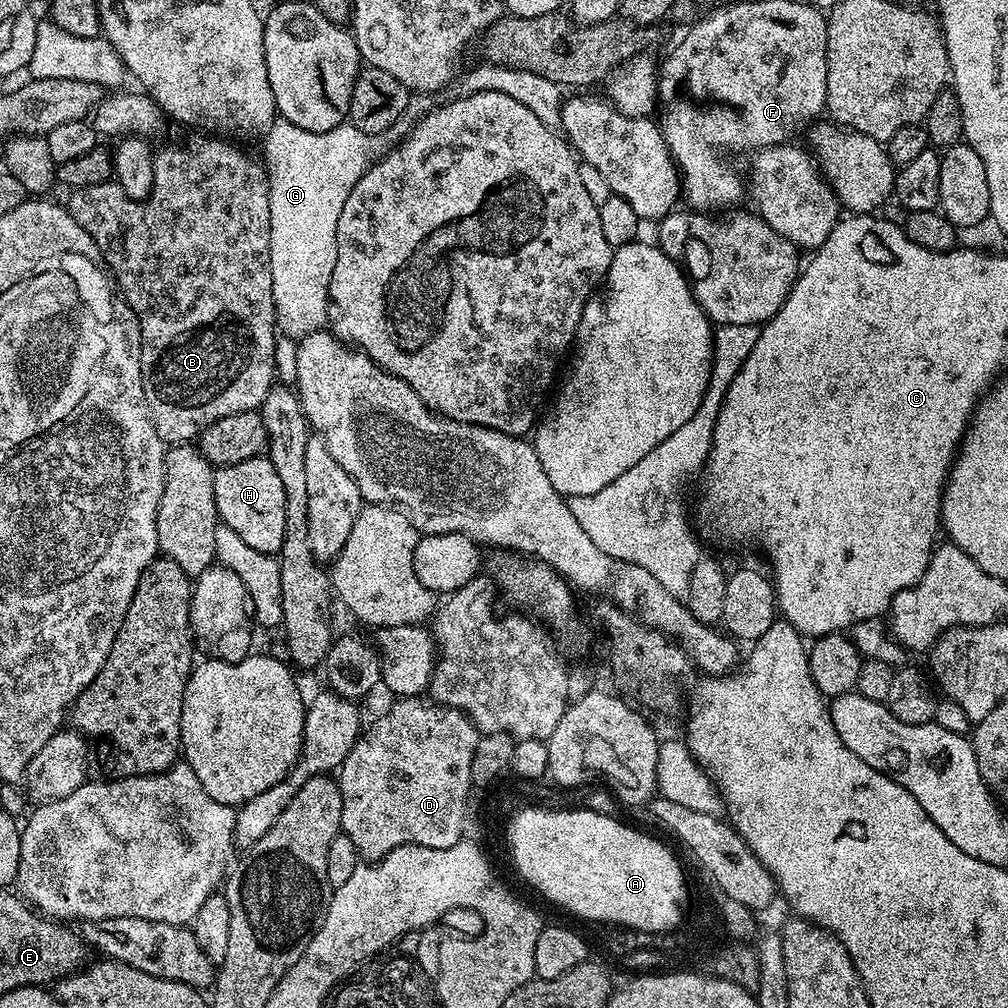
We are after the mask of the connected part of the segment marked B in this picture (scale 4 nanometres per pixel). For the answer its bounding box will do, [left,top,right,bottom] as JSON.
[66,134,278,446]

